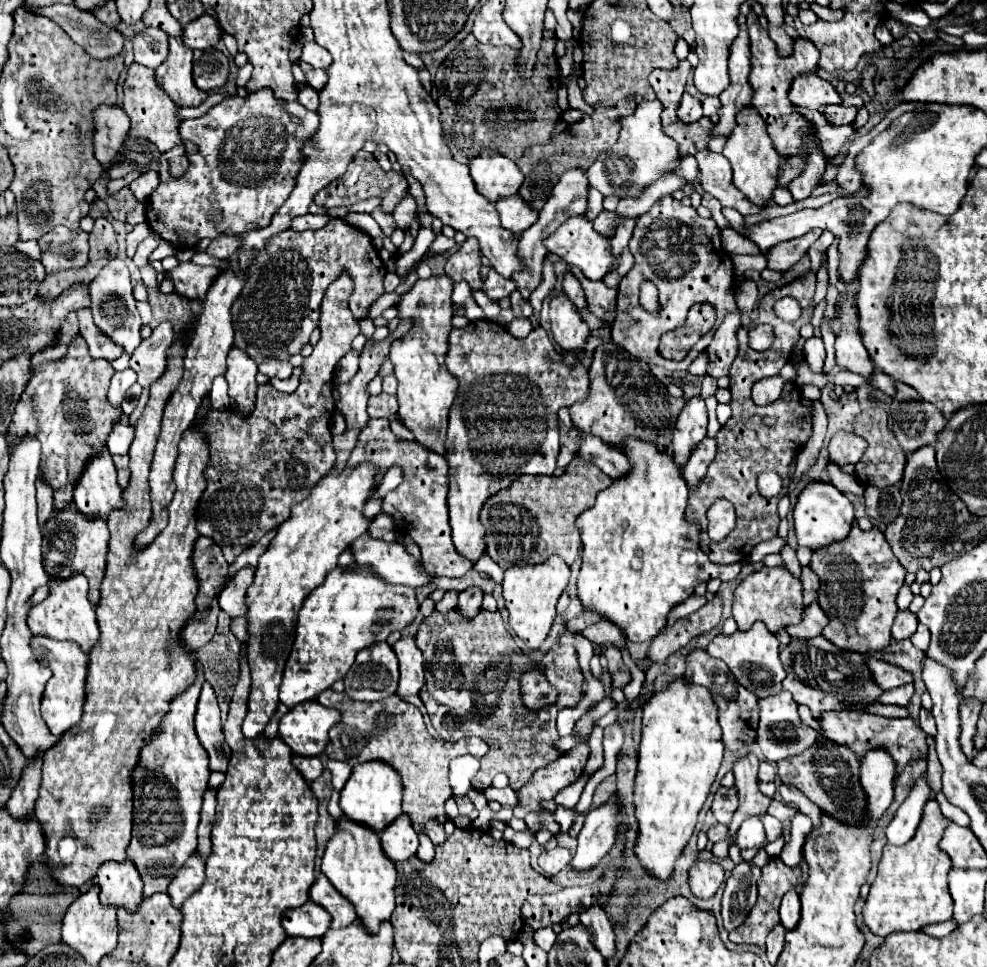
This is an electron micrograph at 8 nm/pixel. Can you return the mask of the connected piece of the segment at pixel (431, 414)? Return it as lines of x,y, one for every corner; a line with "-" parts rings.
432,276
428,280
418,280
414,288
406,294
402,294
402,302
398,304
400,316
412,316
414,318
414,328
400,340
396,340
390,348
390,360
394,364
394,376
398,378
398,412
396,418
414,434
416,442
422,444
424,448
446,456
446,428
448,428
448,410
456,398
458,390
458,380
452,378
444,364
444,356
448,354
448,332
452,330
452,280
448,276

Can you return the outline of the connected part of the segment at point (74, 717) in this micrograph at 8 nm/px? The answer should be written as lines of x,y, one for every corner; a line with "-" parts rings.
32,638
34,656
52,670
52,678
46,684
44,698
42,698
42,718
48,730
60,738
68,732
82,716
82,706
86,700
86,654
74,642
60,642
52,638

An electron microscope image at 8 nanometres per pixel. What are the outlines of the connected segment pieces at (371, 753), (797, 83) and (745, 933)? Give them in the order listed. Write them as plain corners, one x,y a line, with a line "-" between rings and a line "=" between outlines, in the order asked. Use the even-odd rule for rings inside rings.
392,696
392,706
384,702
346,702
334,704
342,712
342,720
330,730
330,742
326,756
346,762
350,766
364,764
368,760
380,760
392,764
404,784
402,808
410,816
410,822
418,834
426,834
434,846
444,844
444,824
438,818
444,814
444,804
452,798
448,782
448,766
456,756
470,754
482,758
488,752
488,744
480,738
462,738
458,742
444,742
428,734
420,710
398,696
=
818,74
798,76
792,82
788,96
792,104
800,108
810,108
810,110
820,110
828,104
842,104
842,96
834,90
834,86
822,80
=
770,858
770,862
762,868
762,876
758,880
758,902
750,910
748,918
730,932
730,940
736,944
756,944
764,948
764,940
768,932
778,924
778,908
780,900
788,890
794,890
792,878
796,868
786,866
780,858

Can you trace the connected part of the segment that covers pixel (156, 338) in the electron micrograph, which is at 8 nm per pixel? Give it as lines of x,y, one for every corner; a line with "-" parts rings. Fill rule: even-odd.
164,322
158,324
158,328
152,332
148,340
142,340
142,344
136,348
134,356
130,358
130,368
138,374
138,384
144,388
150,388
154,380
158,380
166,370
166,356
168,348
174,342
174,330
172,324

